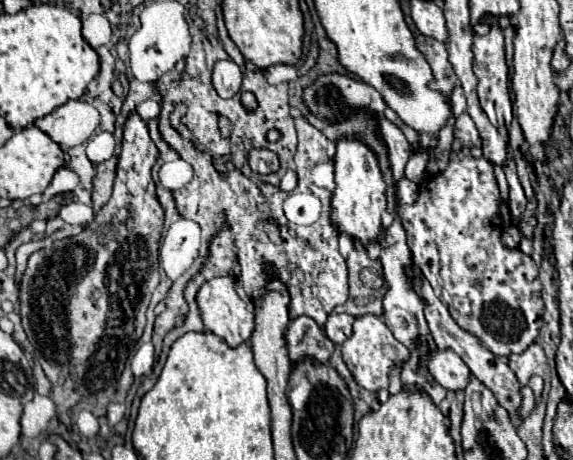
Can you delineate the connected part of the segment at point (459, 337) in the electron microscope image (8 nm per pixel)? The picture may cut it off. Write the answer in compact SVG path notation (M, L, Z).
M422 276L422 298L426 298L426 302L430 302L430 306L424 306L424 314L426 314L426 322L430 326L430 332L434 334L434 340L436 344L442 348L442 350L454 350L464 362L466 366L472 370L472 374L496 396L498 404L508 412L512 424L518 428L524 420L518 416L518 410L522 406L522 394L520 394L520 382L516 378L516 374L510 370L508 366L508 358L502 358L502 356L496 356L496 354L490 354L490 350L486 350L478 338L474 338L472 334L466 334L462 328L458 328L458 324L450 318L450 312L448 308L438 300L438 296L432 292L432 286L430 282Z

